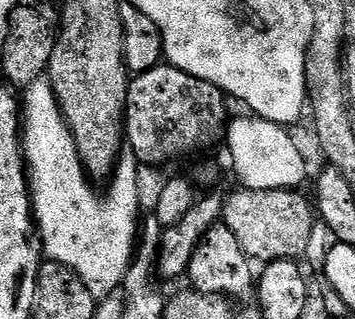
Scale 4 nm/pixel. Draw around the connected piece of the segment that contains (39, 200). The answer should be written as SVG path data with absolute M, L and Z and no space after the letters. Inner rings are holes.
M48 77L24 87L21 120L21 152L25 156L29 196L44 257L74 270L95 299L104 300L116 290L118 293L139 238L137 209L141 206L141 190L137 187L137 157L132 152L118 157L108 183L109 191L100 198L89 187L85 165L79 160L75 140L61 115Z

